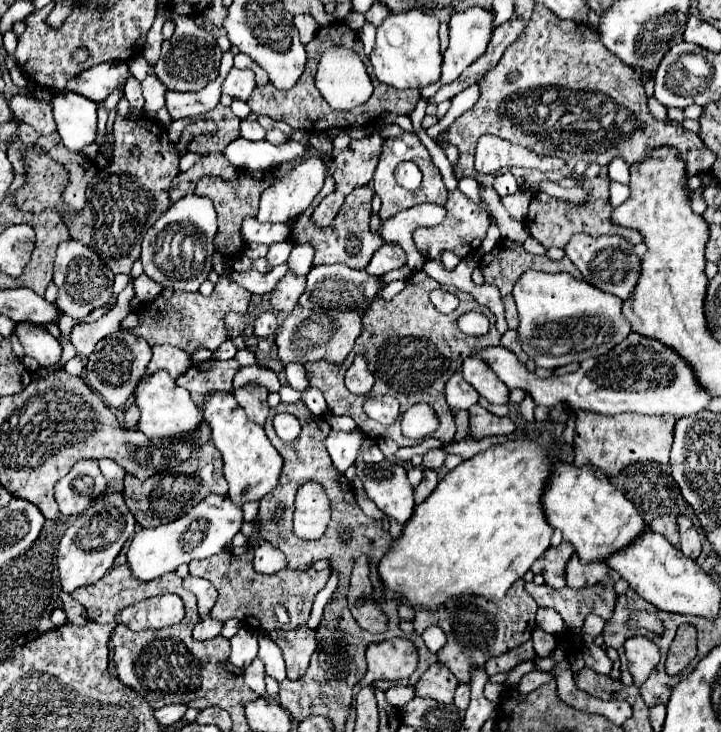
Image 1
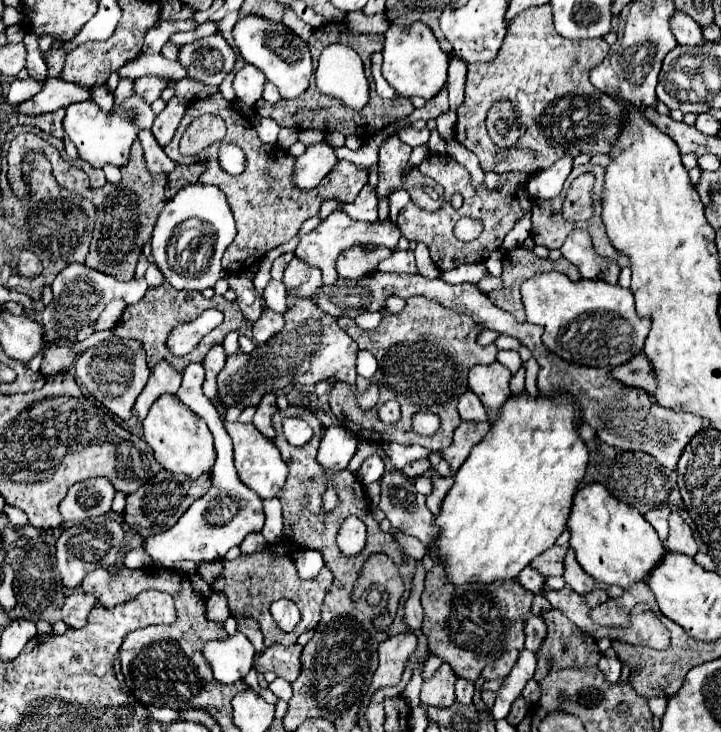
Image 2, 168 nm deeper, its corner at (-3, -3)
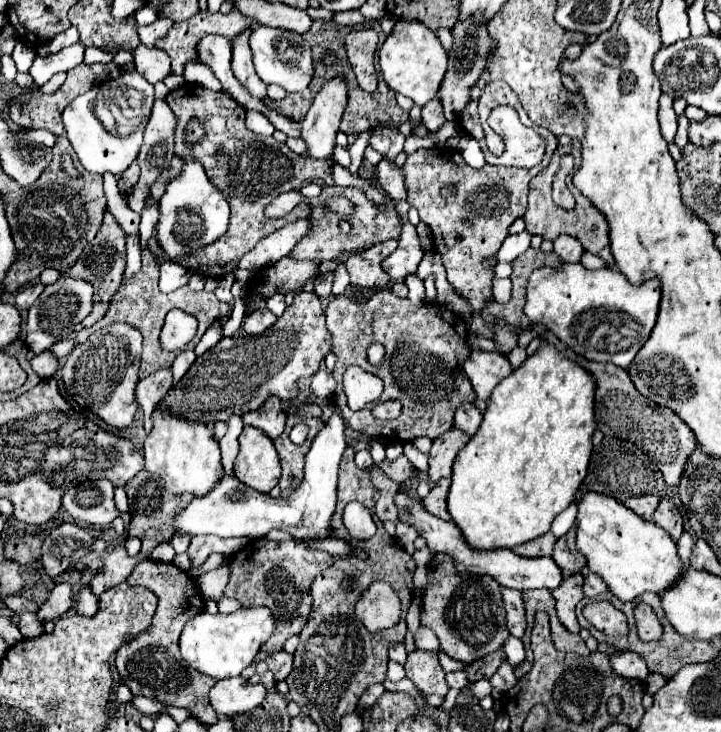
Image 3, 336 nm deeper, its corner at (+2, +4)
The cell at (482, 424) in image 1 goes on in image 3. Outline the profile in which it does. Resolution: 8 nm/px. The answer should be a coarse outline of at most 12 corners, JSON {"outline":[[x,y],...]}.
{"outline":[[451,427],[433,441],[429,451],[429,481],[451,477],[459,449],[469,441]]}

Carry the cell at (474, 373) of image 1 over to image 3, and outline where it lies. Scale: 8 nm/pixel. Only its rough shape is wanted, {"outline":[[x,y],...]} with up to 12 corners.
{"outline":[[473,351],[463,363],[477,401],[513,369],[505,355]]}

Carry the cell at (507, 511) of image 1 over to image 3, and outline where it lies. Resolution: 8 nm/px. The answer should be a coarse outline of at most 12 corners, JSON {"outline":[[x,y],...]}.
{"outline":[[541,345],[493,389],[447,507],[545,535],[587,475],[593,377]]}

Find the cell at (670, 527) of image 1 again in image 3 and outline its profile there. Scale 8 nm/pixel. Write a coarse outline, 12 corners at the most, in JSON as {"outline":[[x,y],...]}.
{"outline":[[655,495],[627,499],[631,511],[653,521],[659,497]]}

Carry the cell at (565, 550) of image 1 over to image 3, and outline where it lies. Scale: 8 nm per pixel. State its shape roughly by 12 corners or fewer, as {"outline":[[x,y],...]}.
{"outline":[[545,533],[513,549],[523,557],[551,557],[555,535]]}

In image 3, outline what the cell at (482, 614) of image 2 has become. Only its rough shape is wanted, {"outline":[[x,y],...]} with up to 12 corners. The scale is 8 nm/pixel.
{"outline":[[433,555],[421,625],[465,665],[511,635],[501,585]]}

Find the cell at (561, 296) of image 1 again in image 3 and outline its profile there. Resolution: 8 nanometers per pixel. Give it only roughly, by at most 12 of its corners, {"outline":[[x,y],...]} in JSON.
{"outline":[[581,263],[529,275],[525,315],[627,369],[657,281]]}

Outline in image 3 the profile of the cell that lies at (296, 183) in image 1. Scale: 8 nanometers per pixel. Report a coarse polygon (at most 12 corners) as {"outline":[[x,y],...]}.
{"outline":[[331,79],[301,121],[305,155],[329,159],[347,105]]}

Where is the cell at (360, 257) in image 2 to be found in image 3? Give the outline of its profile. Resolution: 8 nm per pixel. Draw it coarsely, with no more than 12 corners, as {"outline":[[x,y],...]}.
{"outline":[[397,241],[379,243],[345,261],[355,287],[385,287],[381,261]]}

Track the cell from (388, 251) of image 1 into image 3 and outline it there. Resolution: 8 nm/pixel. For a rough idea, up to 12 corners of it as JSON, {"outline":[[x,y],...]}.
{"outline":[[405,217],[399,245],[381,267],[391,281],[417,271],[423,251]]}

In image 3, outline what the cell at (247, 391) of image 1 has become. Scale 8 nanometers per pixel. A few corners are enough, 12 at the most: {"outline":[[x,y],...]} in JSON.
{"outline":[[269,397],[261,409],[243,415],[245,425],[265,431],[271,439],[283,433],[281,401]]}

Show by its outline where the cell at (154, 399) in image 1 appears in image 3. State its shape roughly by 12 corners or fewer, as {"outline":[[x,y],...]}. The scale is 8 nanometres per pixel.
{"outline":[[155,407],[145,469],[173,495],[209,493],[221,449],[199,421]]}

